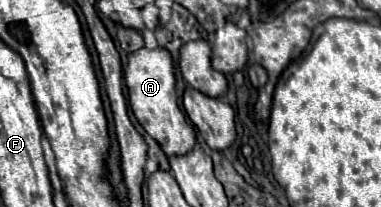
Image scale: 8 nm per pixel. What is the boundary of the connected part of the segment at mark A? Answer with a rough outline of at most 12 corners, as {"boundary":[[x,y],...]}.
{"boundary":[[138,49],[128,101],[166,157],[196,147],[166,49]]}

